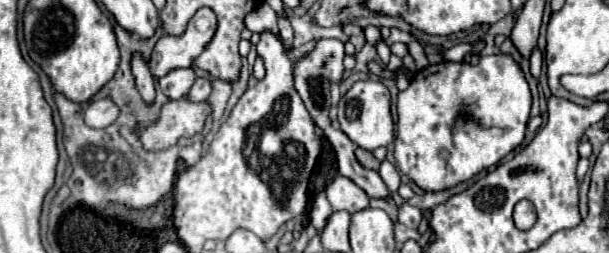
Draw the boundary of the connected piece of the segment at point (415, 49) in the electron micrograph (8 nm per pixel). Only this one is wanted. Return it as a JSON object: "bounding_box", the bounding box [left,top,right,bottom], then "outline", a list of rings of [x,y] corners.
{"bounding_box":[408,40,429,71],"outline":[[[417,40],[408,45],[408,50],[415,61],[417,71],[420,71],[429,65],[425,50]]]}

